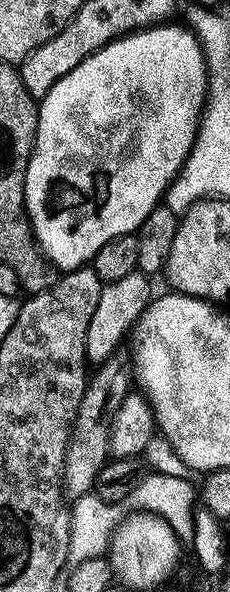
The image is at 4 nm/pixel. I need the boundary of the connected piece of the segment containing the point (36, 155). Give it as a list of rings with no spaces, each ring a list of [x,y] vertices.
[[[161,23],[149,28],[137,29],[125,36],[120,36],[108,42],[102,49],[96,50],[90,57],[83,59],[74,70],[68,71],[41,98],[38,107],[38,134],[34,140],[34,150],[26,168],[24,179],[24,195],[26,196],[26,213],[30,217],[30,226],[34,237],[42,248],[46,260],[58,271],[81,269],[87,263],[93,262],[94,256],[109,240],[118,236],[135,234],[148,219],[148,215],[163,200],[167,185],[177,175],[186,157],[189,155],[194,137],[197,135],[199,118],[206,104],[207,70],[206,59],[202,53],[201,44],[185,24]]]

